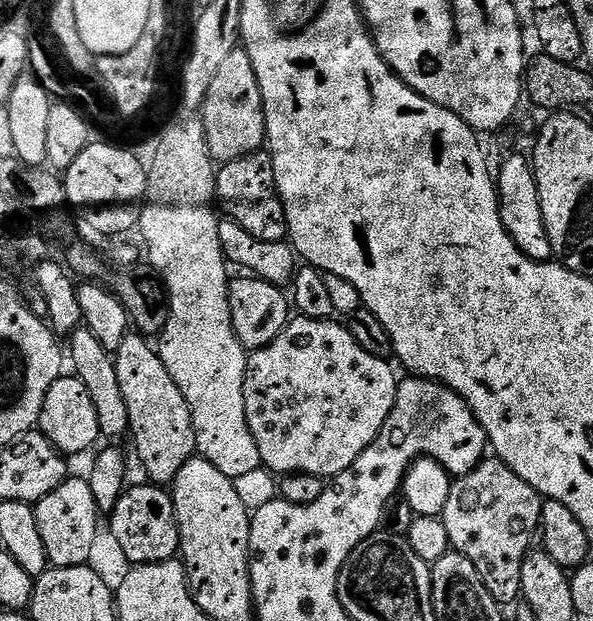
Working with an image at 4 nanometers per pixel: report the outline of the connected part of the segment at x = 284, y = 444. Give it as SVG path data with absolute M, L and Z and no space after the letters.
M295 318L288 323L287 328L269 346L254 349L247 358L247 373L245 374L245 418L249 422L249 430L253 434L253 442L257 442L257 450L261 450L263 468L275 474L290 474L292 472L304 472L310 476L322 476L334 478L340 476L381 434L381 426L385 426L385 418L389 418L389 410L393 410L395 401L395 389L397 387L397 375L390 368L387 360L377 358L369 354L353 338L350 327L335 324L334 319L309 320L306 318Z

